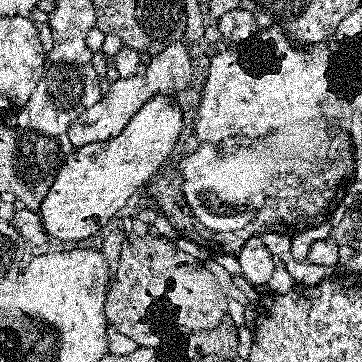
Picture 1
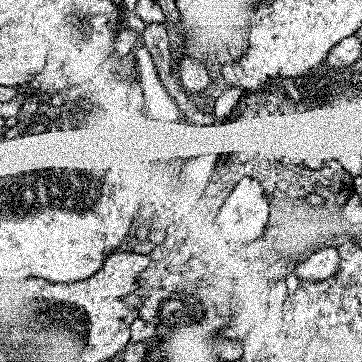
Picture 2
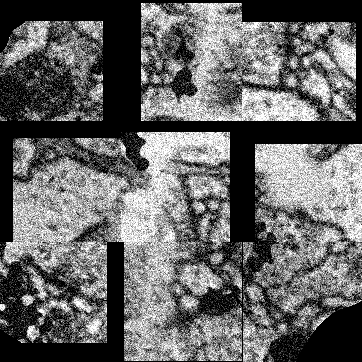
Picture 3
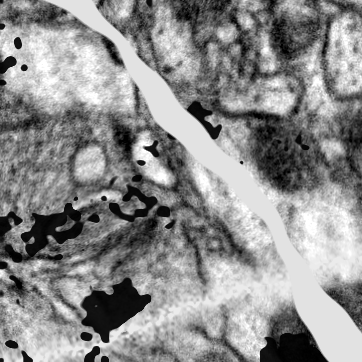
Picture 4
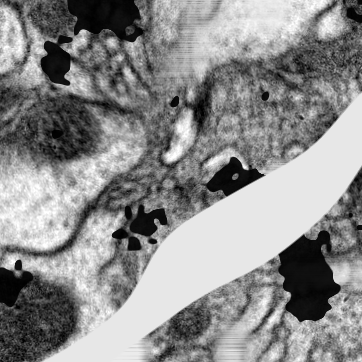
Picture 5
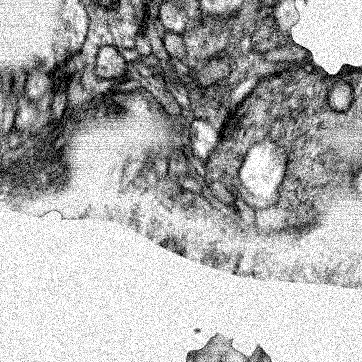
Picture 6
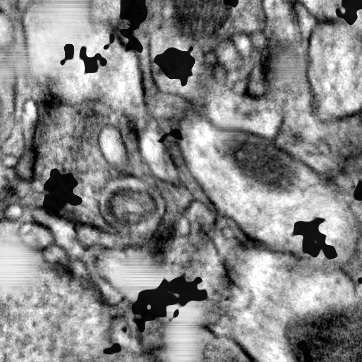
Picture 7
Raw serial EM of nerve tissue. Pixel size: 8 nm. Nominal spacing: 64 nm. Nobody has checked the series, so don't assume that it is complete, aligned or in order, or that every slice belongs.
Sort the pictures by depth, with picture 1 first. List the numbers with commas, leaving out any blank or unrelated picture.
1, 3, 7, 4, 5, 2, 6

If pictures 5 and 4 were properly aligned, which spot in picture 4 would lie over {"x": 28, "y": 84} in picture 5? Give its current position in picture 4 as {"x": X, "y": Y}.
{"x": 320, "y": 108}

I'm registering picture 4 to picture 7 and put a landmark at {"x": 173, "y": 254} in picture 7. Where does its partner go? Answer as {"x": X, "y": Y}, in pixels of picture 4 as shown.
{"x": 147, "y": 260}

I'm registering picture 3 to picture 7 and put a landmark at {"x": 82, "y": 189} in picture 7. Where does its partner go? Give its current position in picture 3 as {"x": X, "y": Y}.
{"x": 130, "y": 274}

